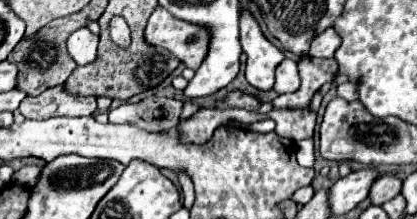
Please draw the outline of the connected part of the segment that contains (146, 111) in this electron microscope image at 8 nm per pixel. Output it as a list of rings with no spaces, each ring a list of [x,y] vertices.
[[[149,96],[149,98],[143,98],[141,102],[135,102],[135,104],[123,102],[121,106],[109,110],[109,122],[133,124],[147,132],[163,132],[179,122],[181,108],[183,108],[181,100]]]

